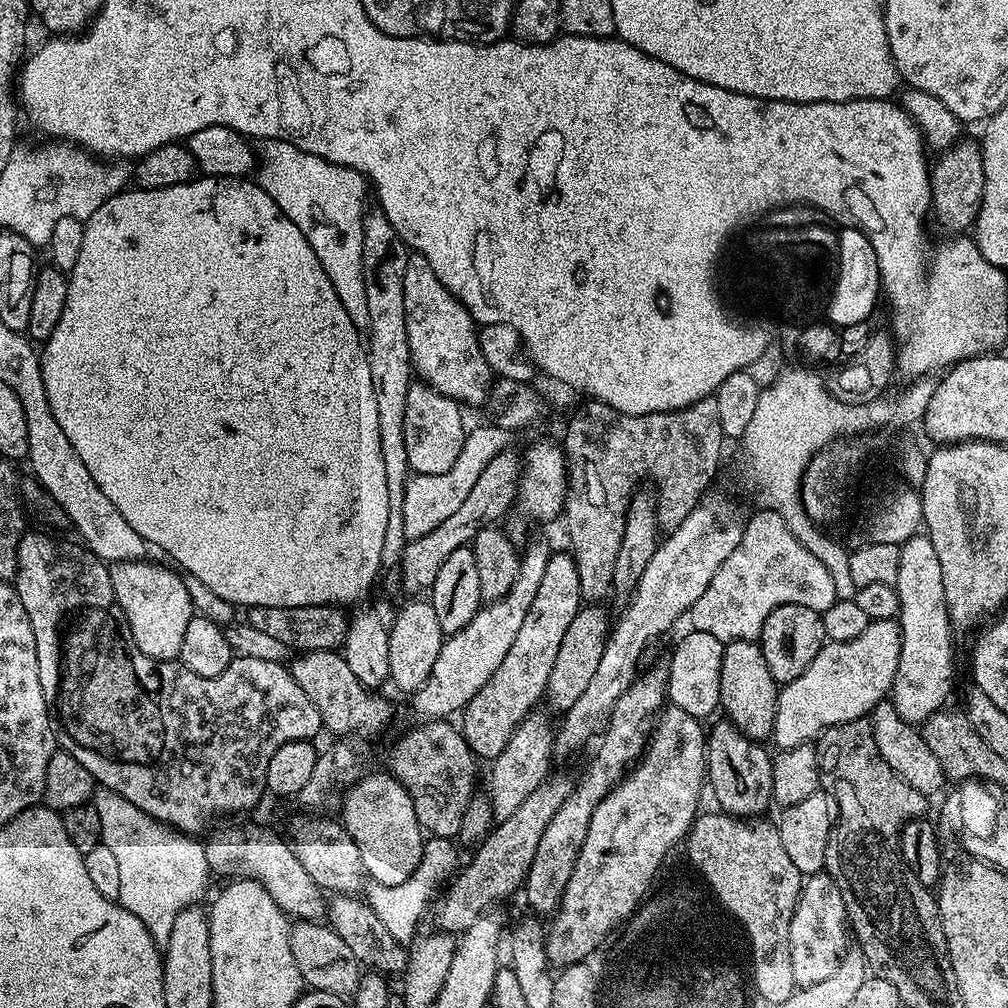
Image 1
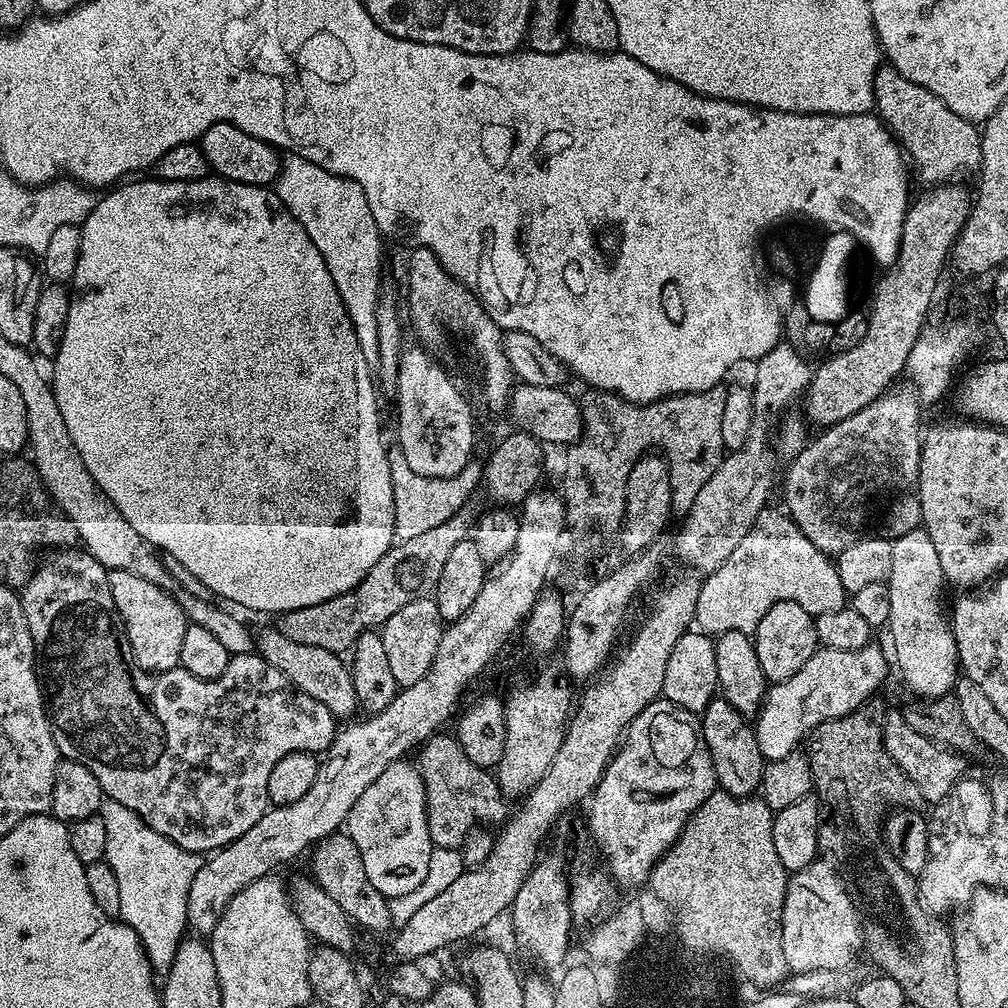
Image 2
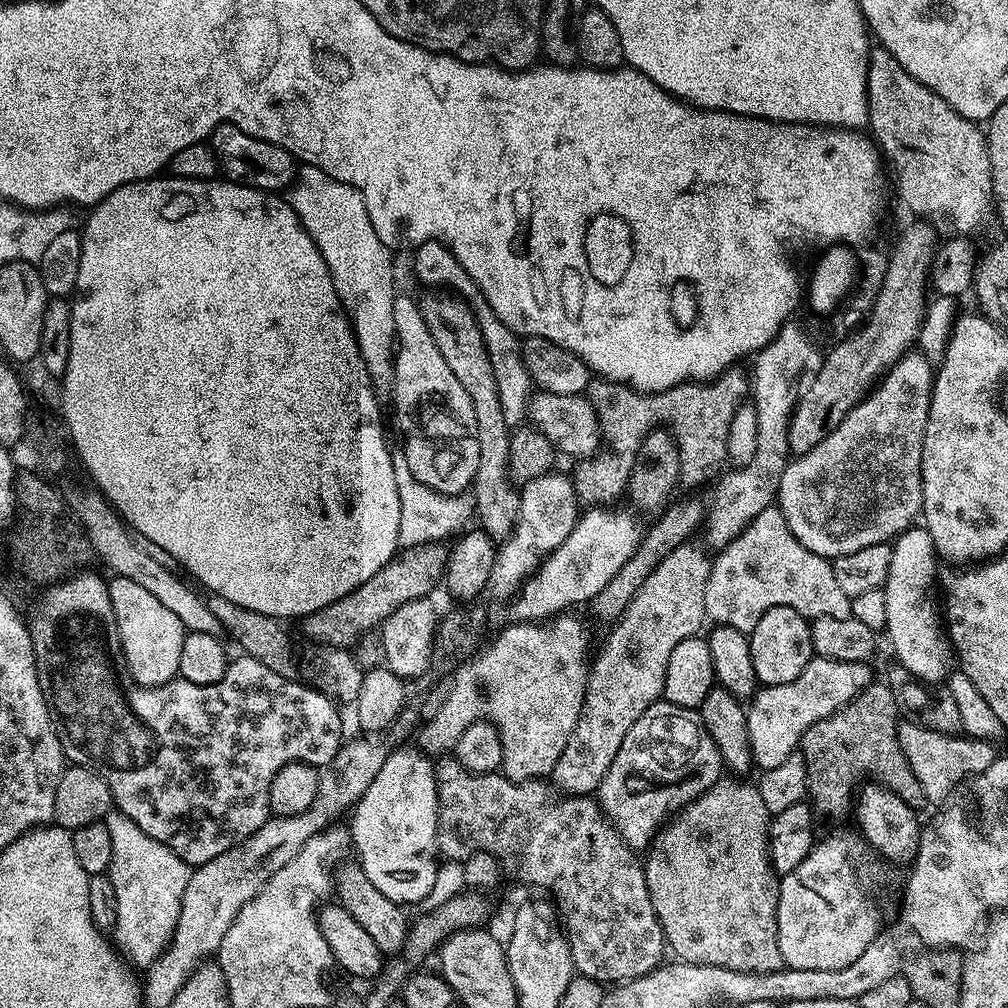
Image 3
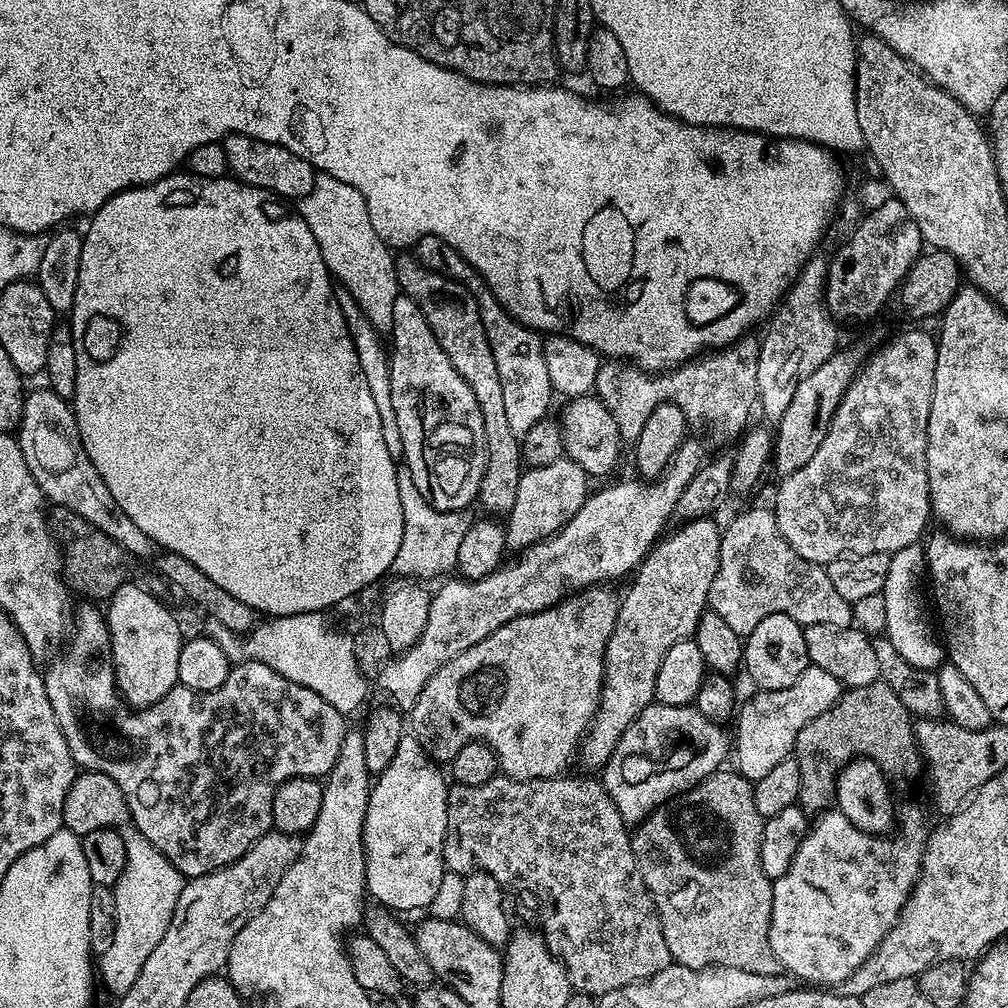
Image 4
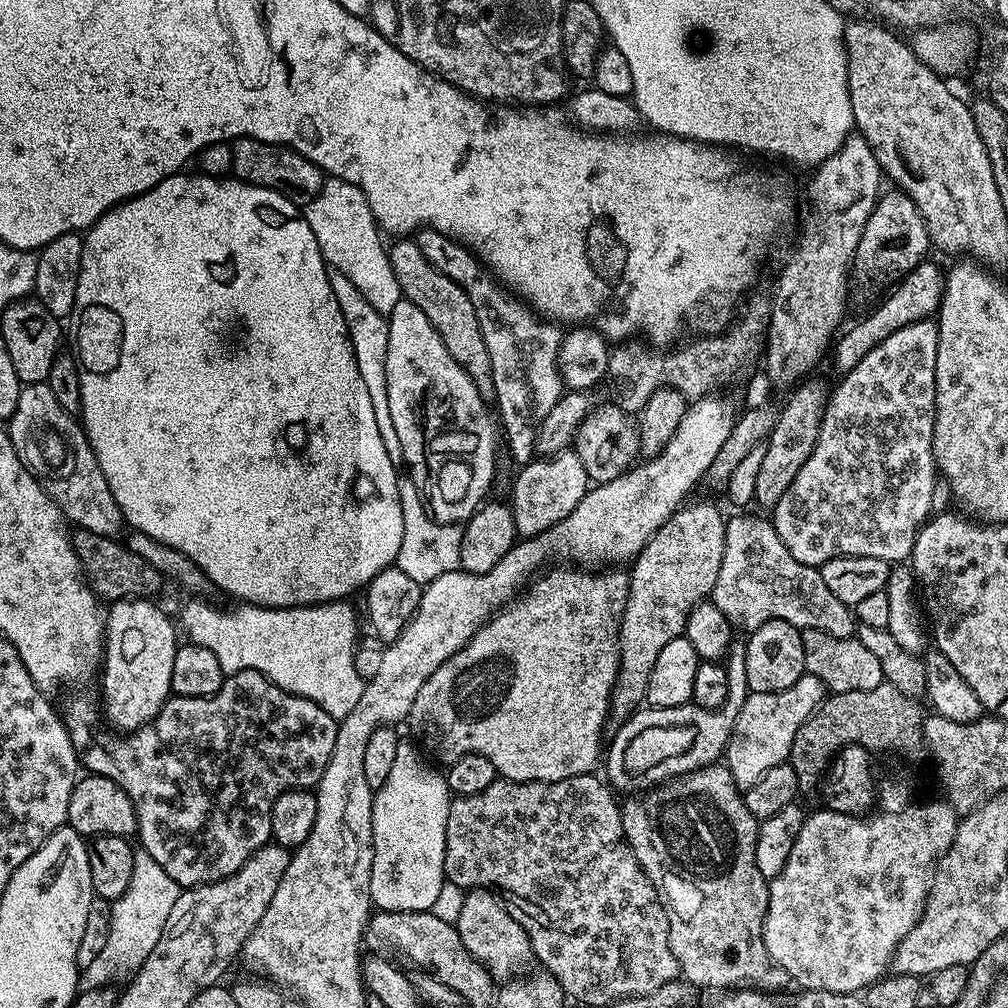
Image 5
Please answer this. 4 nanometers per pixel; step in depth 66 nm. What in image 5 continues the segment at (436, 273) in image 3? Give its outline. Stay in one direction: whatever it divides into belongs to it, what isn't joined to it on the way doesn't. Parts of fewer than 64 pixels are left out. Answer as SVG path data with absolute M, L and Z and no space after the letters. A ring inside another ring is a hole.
M430 227L419 229L414 239L431 264L470 293L476 311L480 313L482 338L486 338L486 350L490 350L496 391L494 404L504 411L502 428L508 431L508 452L517 460L517 465L523 466L533 459L537 424L550 414L566 391L564 379L560 377L560 347L565 333L559 323L537 314L505 288L468 245Z

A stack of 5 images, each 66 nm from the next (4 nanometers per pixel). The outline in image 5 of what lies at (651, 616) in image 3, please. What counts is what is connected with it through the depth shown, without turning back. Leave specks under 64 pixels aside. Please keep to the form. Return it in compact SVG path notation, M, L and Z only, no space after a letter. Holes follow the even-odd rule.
M695 500L679 508L631 561L628 601L620 623L620 669L616 689L612 691L610 720L613 725L623 724L645 703L650 670L654 670L662 646L685 635L688 615L696 604L711 597L714 582L718 582L726 516L710 501Z

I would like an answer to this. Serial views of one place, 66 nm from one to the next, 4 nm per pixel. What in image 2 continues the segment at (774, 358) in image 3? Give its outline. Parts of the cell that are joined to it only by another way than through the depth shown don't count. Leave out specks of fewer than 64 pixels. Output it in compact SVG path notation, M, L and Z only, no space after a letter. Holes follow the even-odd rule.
M781 342L774 350L770 350L770 354L755 361L756 381L751 381L750 384L754 398L754 422L750 426L748 441L737 452L728 452L725 455L718 470L714 470L714 475L707 480L706 486L702 486L698 498L694 498L694 506L690 506L690 510L683 517L684 525L681 526L680 533L676 536L676 556L682 563L689 564L693 568L690 568L693 573L707 574L718 570L718 566L722 566L722 562L726 562L726 558L730 558L730 553L737 548L738 542L742 542L742 538L746 538L746 534L750 534L750 526L754 526L758 514L762 514L765 508L769 507L771 500L768 499L772 496L772 487L775 484L777 487L778 484L778 472L776 476L777 453L774 448L774 453L772 453L772 448L768 445L768 439L771 436L773 439L774 436L772 412L786 407L799 392L801 395L812 381L813 365L808 365L804 360L807 359L797 352L791 344Z

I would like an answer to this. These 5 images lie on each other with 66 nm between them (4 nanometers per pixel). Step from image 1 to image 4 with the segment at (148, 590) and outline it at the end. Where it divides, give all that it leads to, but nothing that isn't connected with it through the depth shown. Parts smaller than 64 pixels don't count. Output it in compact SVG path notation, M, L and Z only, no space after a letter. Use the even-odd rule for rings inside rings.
M126 582L114 590L114 594L106 602L106 619L108 633L112 643L112 665L116 671L116 689L125 704L135 710L149 708L158 702L170 689L178 684L178 654L182 643L180 624L176 616L160 601L161 597L155 592L149 592L147 587L140 588L133 582Z

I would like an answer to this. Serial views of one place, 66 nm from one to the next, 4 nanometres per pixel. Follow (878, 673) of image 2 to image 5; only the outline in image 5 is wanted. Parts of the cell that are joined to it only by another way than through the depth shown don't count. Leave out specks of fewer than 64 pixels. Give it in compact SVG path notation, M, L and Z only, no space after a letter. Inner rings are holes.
M807 674L786 690L748 693L742 711L738 713L738 722L734 722L726 749L726 763L737 788L743 790L754 786L754 782L758 782L766 770L787 761L794 734L798 734L798 726L810 718L825 695L824 683Z

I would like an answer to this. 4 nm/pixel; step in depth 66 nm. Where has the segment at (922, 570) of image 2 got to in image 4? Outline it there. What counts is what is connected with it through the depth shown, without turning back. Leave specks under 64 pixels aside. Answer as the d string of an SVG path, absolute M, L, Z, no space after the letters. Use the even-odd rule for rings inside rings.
M919 543L906 546L890 555L890 574L886 574L884 597L886 598L886 636L894 644L899 654L911 666L933 671L945 663L946 649L932 633L932 624L928 621L928 612L924 609L926 592L920 589L920 580L925 579L926 565L924 550Z

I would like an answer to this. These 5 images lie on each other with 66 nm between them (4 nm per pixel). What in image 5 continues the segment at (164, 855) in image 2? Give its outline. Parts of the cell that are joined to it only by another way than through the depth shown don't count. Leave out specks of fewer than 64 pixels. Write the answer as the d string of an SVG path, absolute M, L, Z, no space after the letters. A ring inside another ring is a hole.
M137 851L134 858L134 874L130 874L130 886L126 886L126 894L111 901L111 920L107 943L94 962L86 966L78 976L80 992L107 988L120 980L135 973L150 958L150 950L158 946L162 938L162 930L166 926L166 918L170 918L170 910L174 910L174 902L178 902L182 889L154 858L146 851Z

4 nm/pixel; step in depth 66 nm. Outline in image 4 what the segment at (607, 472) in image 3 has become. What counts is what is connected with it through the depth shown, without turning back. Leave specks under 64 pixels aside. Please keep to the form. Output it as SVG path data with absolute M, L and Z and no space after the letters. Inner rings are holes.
M752 334L742 336L733 344L727 344L725 348L709 350L684 364L679 364L676 368L669 368L668 371L659 374L645 372L644 369L627 360L605 359L598 370L594 395L606 406L606 410L614 414L614 422L618 422L621 441L635 442L638 434L642 434L642 426L646 426L646 418L650 418L650 410L663 404L673 404L678 406L678 410L682 410L682 414L689 422L705 420L714 443L731 445L749 427L748 419L752 416L752 407L755 409L758 404L756 387L760 340L754 337L755 335Z

